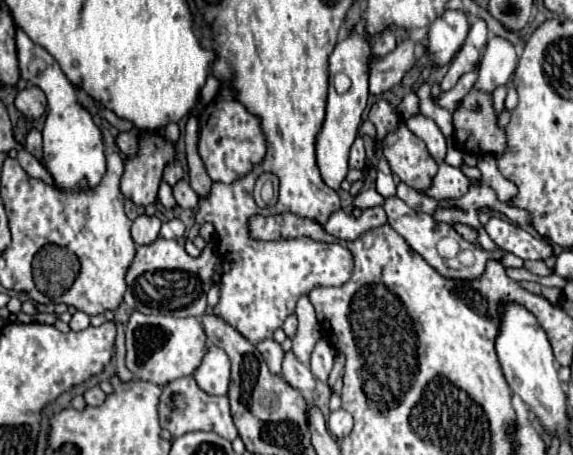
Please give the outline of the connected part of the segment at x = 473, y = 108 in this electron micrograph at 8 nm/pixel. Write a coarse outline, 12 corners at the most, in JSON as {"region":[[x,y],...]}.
{"region":[[472,89],[454,111],[462,151],[498,155],[492,97]]}

